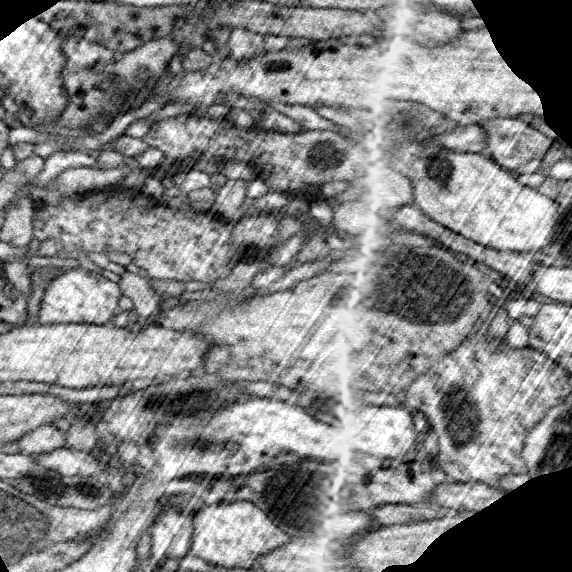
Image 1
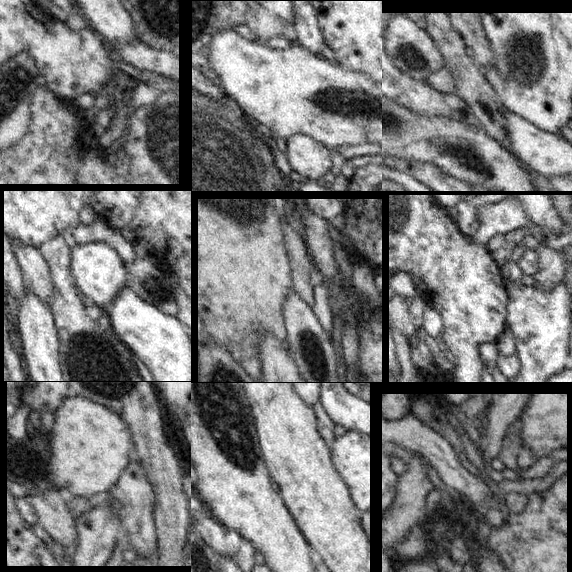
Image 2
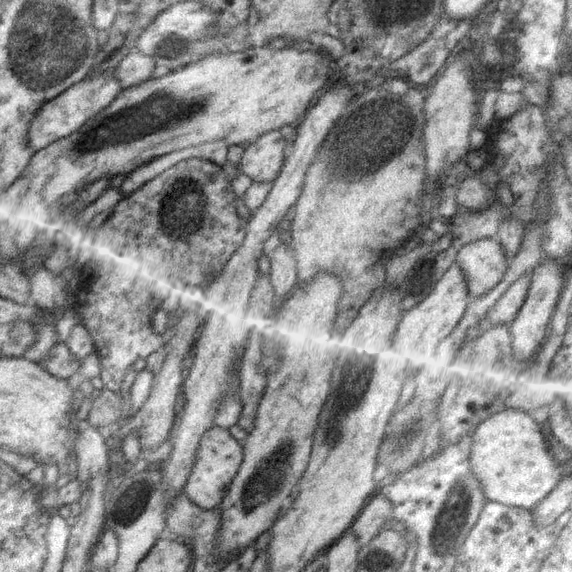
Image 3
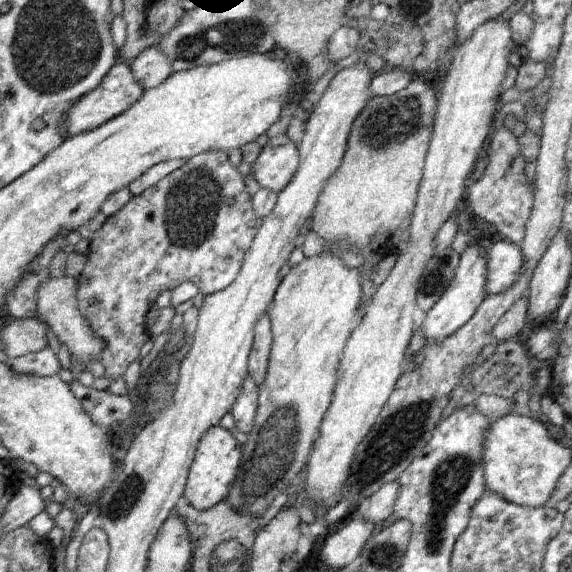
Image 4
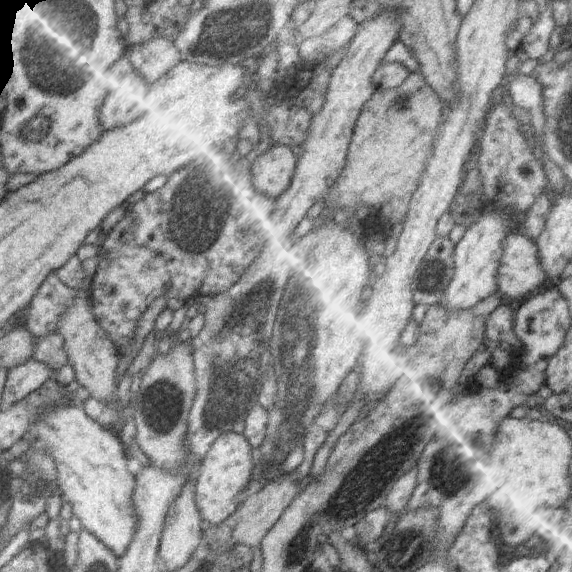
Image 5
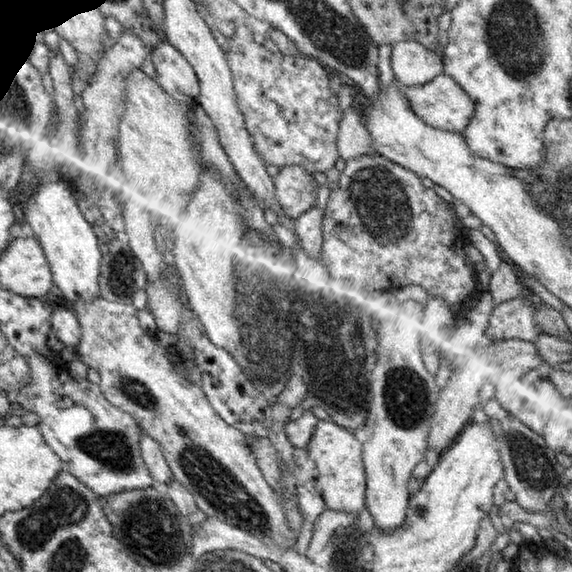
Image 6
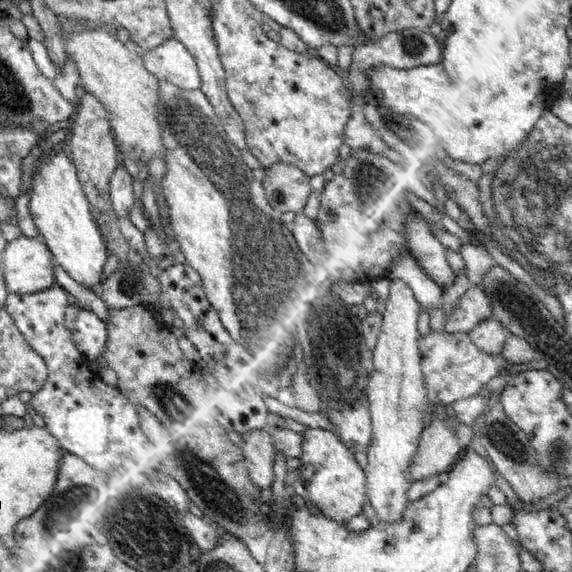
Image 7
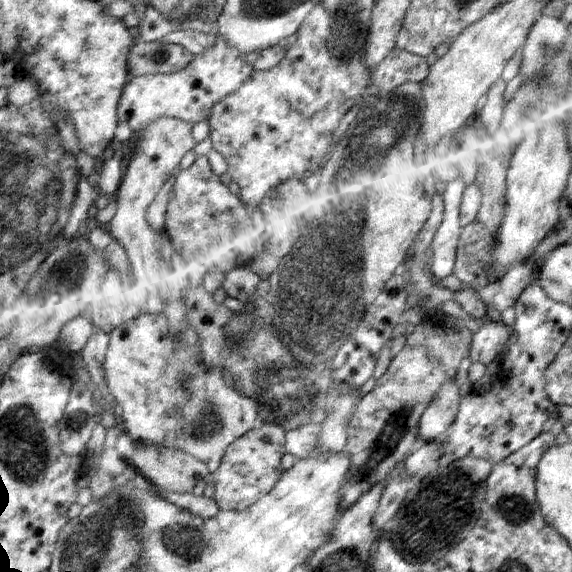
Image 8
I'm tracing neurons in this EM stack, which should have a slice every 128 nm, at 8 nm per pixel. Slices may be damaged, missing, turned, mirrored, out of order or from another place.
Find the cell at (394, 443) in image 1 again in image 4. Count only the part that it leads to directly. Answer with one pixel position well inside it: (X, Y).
(505, 261)

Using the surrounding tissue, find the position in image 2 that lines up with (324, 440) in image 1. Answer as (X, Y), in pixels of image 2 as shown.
(144, 325)

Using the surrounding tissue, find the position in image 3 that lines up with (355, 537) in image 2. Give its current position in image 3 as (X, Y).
(211, 538)

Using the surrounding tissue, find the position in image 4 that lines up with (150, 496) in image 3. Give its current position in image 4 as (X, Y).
(144, 494)

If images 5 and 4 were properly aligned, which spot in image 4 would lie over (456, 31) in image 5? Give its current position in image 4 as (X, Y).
(461, 36)

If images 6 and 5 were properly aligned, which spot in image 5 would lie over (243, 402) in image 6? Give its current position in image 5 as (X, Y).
(325, 411)

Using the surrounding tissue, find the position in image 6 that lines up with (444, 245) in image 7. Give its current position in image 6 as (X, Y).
(458, 243)

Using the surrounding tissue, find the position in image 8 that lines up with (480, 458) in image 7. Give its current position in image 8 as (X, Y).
(94, 449)

